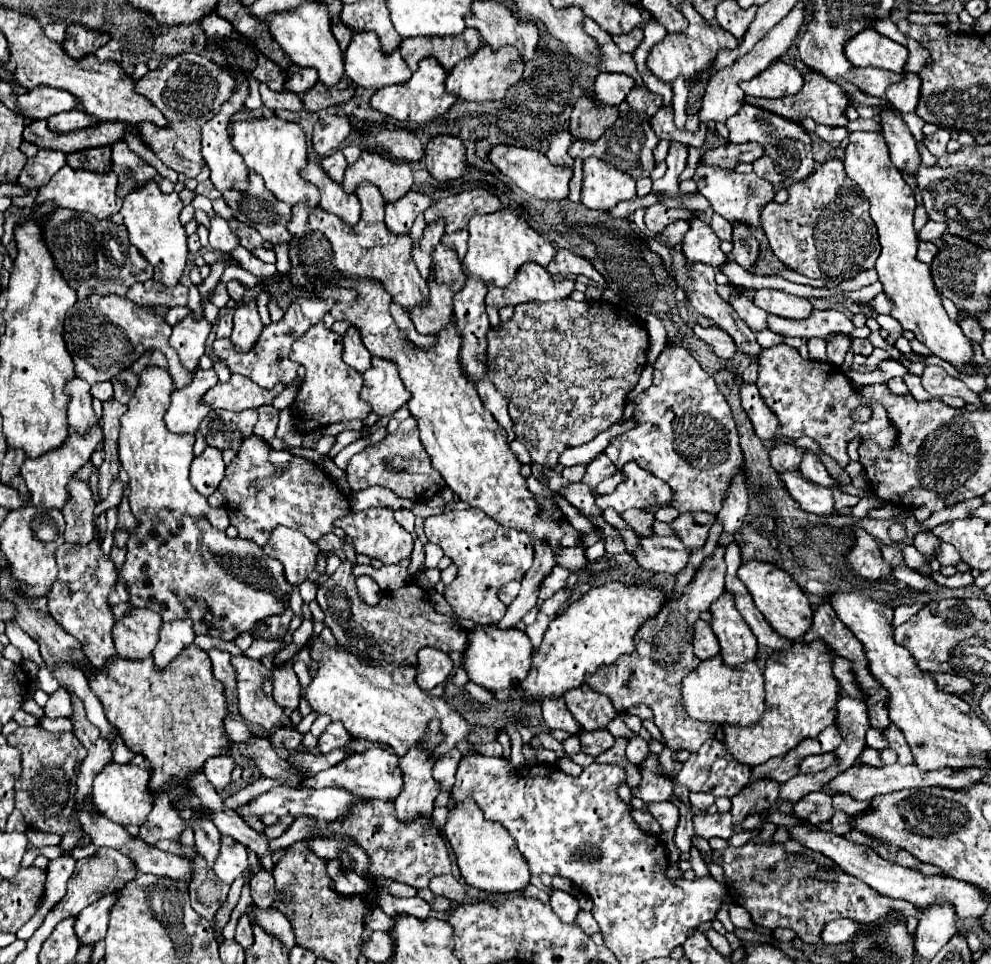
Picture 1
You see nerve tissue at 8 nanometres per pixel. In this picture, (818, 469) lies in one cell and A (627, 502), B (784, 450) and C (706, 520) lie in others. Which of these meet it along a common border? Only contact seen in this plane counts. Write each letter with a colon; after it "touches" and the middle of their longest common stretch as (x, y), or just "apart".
A: apart
B: touches (802, 459)
C: apart

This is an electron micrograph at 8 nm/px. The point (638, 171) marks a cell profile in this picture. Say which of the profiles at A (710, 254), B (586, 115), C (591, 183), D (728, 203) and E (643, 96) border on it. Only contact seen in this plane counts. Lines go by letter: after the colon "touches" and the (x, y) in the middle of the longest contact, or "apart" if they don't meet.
A: apart
B: touches (601, 135)
C: touches (612, 166)
D: apart
E: touches (641, 112)

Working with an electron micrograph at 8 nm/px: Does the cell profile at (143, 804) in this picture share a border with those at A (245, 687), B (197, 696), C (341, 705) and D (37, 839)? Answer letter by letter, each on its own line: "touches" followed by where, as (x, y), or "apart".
A: apart
B: touches (148, 784)
C: apart
D: apart

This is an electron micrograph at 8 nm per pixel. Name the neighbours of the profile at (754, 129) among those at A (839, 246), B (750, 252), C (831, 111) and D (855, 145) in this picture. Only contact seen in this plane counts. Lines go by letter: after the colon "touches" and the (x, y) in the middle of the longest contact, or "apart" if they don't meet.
A: touches (803, 179)
B: apart
C: touches (772, 112)
D: apart

